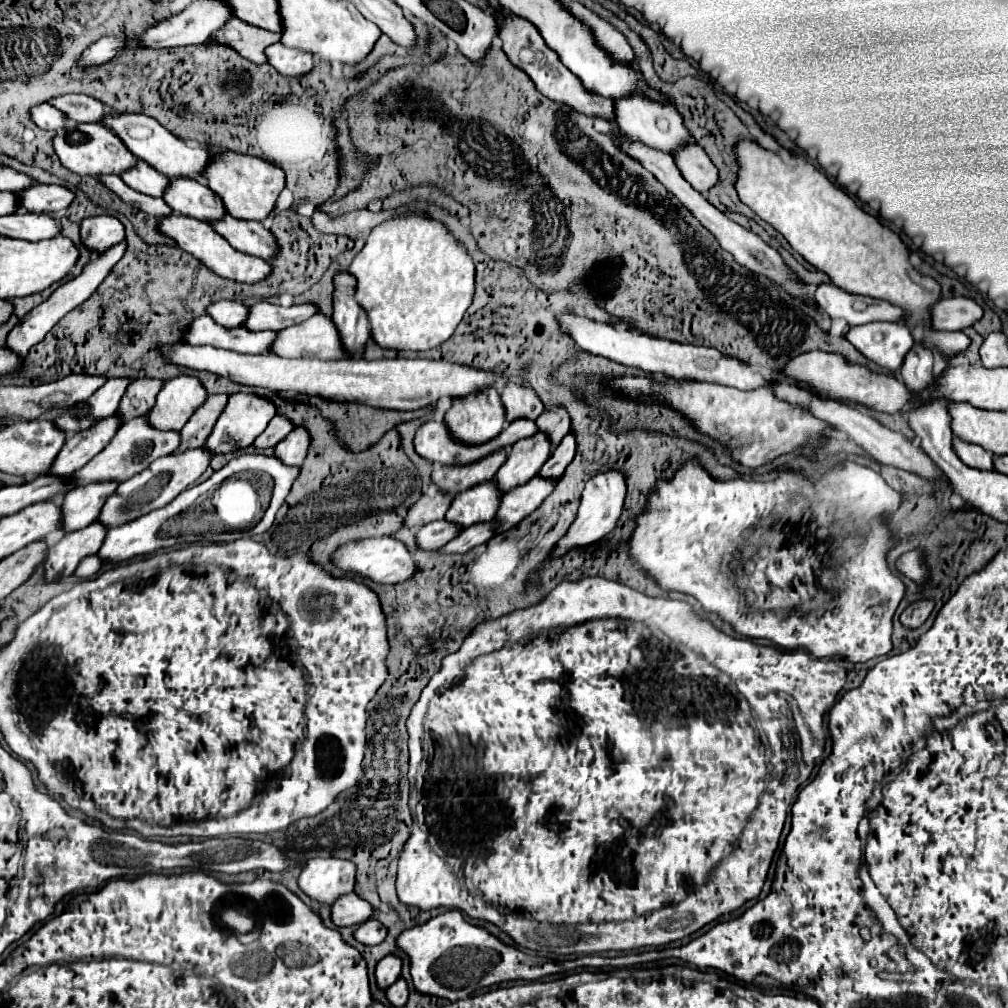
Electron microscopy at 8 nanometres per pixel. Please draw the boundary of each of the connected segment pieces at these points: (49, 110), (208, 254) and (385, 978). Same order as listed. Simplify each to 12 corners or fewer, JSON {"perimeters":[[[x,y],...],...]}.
{"perimeters":[[[50,103],[32,107],[30,117],[40,129],[58,131],[68,121]],[[172,213],[158,223],[218,277],[258,283],[272,265],[234,249],[210,223]],[[386,955],[376,965],[378,987],[390,987],[402,971],[398,955]]]}

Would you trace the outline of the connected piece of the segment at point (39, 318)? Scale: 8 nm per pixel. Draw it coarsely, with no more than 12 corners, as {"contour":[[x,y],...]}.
{"contour":[[126,241],[94,255],[10,331],[18,355],[40,343],[68,311],[98,289]]}

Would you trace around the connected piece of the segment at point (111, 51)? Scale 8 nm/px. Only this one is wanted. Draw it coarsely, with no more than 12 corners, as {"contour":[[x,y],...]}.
{"contour":[[102,37],[80,57],[80,65],[100,65],[110,61],[124,39]]}

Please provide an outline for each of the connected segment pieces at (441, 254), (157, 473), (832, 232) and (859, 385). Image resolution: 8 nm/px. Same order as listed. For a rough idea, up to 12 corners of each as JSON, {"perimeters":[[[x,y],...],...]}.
{"perimeters":[[[422,211],[348,269],[384,349],[444,343],[472,305],[464,243]],[[206,447],[174,451],[118,485],[98,521],[164,507],[208,469]],[[736,145],[738,195],[838,287],[886,299],[938,351],[942,287],[902,239],[798,157]],[[802,353],[784,375],[826,397],[906,413],[910,391],[842,355]]]}

